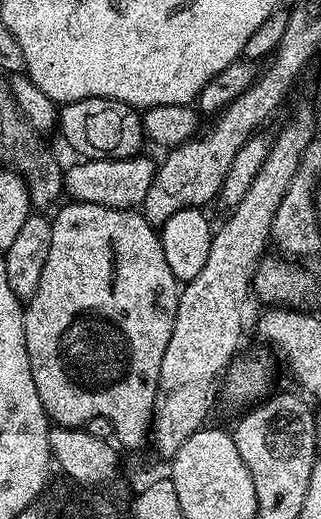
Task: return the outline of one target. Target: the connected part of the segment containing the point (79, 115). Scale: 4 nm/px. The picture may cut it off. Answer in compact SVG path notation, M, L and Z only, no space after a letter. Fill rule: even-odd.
M101 96L63 105L58 112L58 132L77 152L77 157L86 160L125 160L128 156L137 155L143 149L140 147L146 144L141 113L131 104Z

